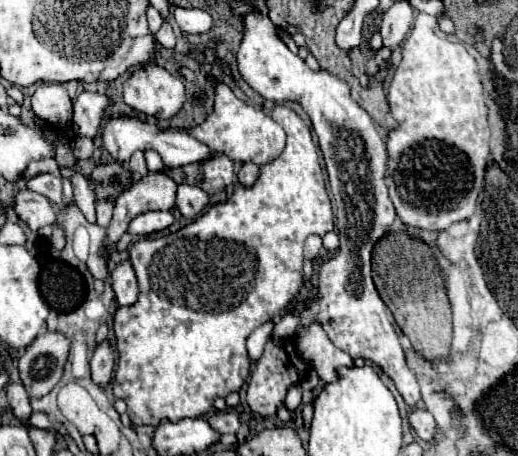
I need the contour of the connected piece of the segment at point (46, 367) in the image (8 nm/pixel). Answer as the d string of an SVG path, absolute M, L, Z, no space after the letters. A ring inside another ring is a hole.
M41 333L21 355L17 367L29 399L47 395L63 375L63 365L69 355L69 341L61 333Z

